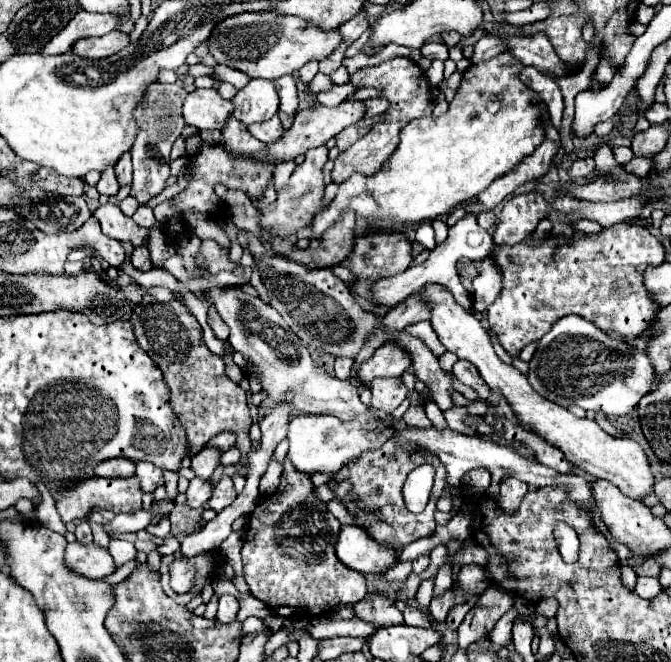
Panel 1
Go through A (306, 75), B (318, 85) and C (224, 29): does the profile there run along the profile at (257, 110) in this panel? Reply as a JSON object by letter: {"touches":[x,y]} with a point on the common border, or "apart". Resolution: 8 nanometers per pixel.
{"A":"apart","B":"apart","C":{"touches":[263,79]}}

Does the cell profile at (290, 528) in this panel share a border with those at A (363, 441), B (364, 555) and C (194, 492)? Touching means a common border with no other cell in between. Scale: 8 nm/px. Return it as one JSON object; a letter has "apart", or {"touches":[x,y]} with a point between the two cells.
{"A":{"touches":[296,469]},"B":{"touches":[338,557]},"C":"apart"}

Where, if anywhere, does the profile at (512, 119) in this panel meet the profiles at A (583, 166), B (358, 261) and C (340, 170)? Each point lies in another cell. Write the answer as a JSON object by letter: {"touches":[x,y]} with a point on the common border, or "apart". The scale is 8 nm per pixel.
{"A":"apart","B":{"touches":[381,231]},"C":{"touches":[390,153]}}

